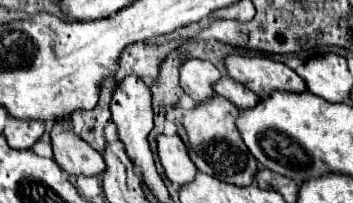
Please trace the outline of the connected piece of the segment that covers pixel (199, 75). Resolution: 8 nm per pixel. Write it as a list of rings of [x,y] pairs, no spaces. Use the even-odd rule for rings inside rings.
[[[194,58],[180,68],[180,86],[198,104],[210,100],[216,94],[214,84],[218,82],[218,78],[222,78],[222,72],[206,60]]]

